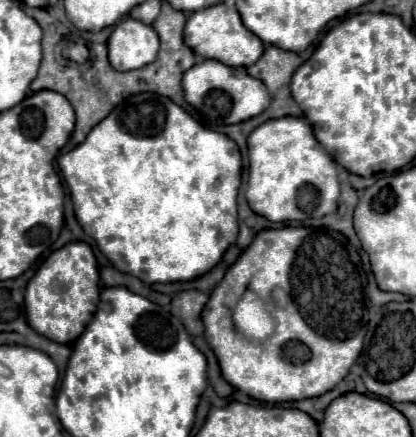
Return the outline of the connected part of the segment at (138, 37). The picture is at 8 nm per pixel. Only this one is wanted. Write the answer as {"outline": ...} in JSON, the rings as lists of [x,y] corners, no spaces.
{"outline":[[[126,16],[108,38],[108,60],[116,70],[136,70],[156,60],[158,34],[152,26]]]}

